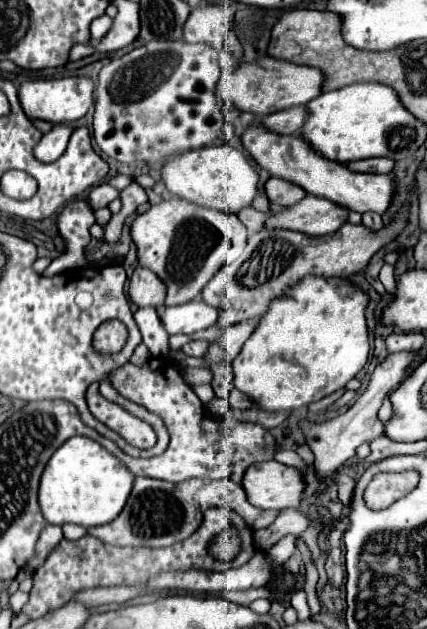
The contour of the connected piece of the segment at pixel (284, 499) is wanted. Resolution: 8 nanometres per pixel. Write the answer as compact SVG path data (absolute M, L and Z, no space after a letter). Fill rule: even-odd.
M279 461L253 463L243 475L249 501L261 509L299 507L305 497L305 477L297 467Z

